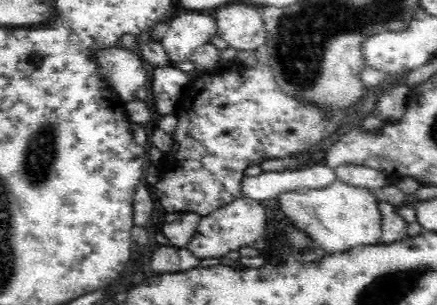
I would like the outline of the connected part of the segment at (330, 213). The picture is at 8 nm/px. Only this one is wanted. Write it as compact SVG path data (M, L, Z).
M336 179L325 189L310 189L305 194L287 191L280 193L277 199L279 211L285 214L285 220L313 237L316 247L319 245L329 251L345 251L359 245L381 243L383 216L379 213L379 203L372 190Z

